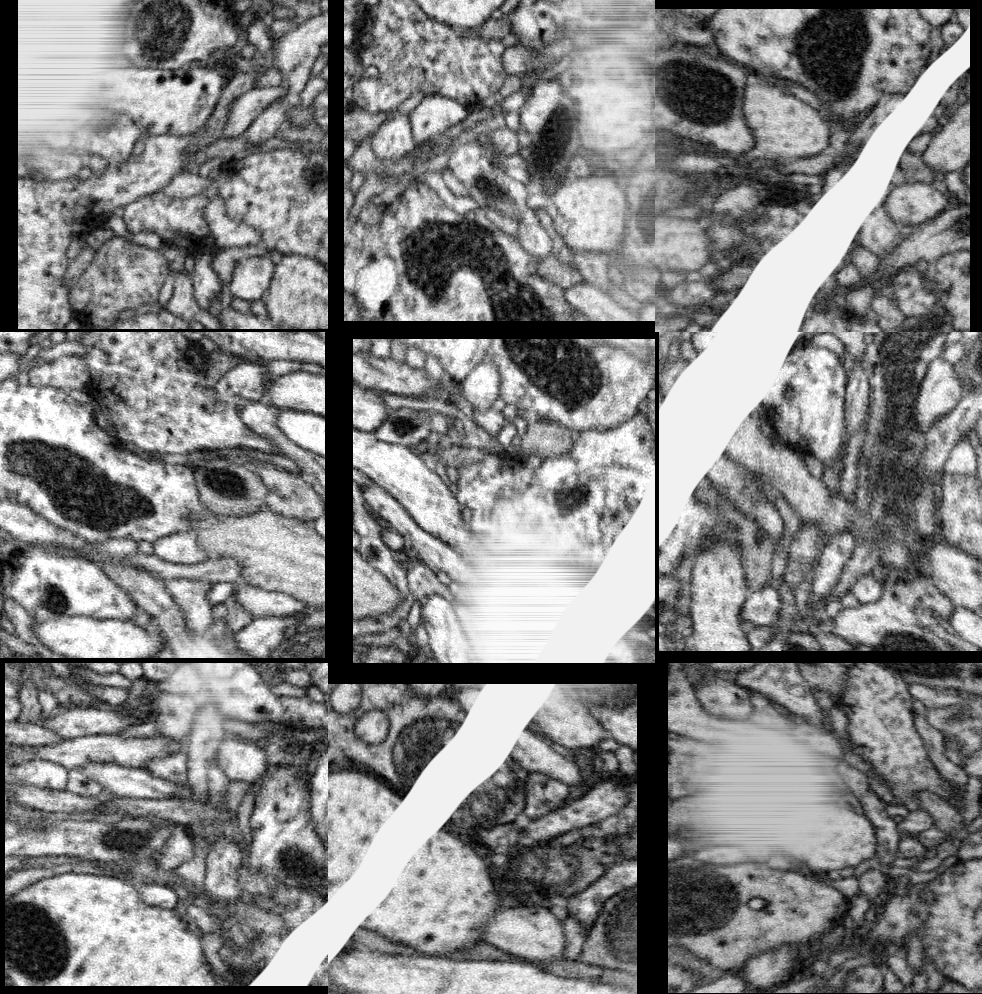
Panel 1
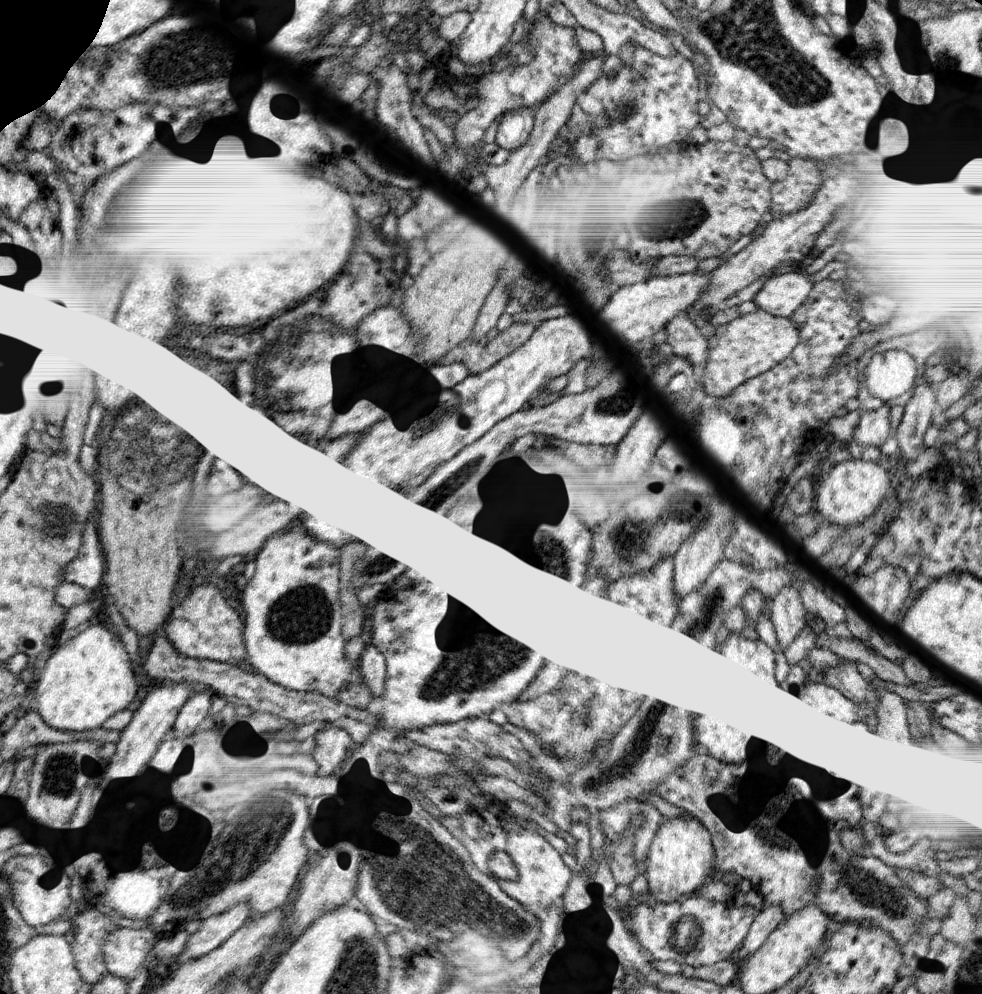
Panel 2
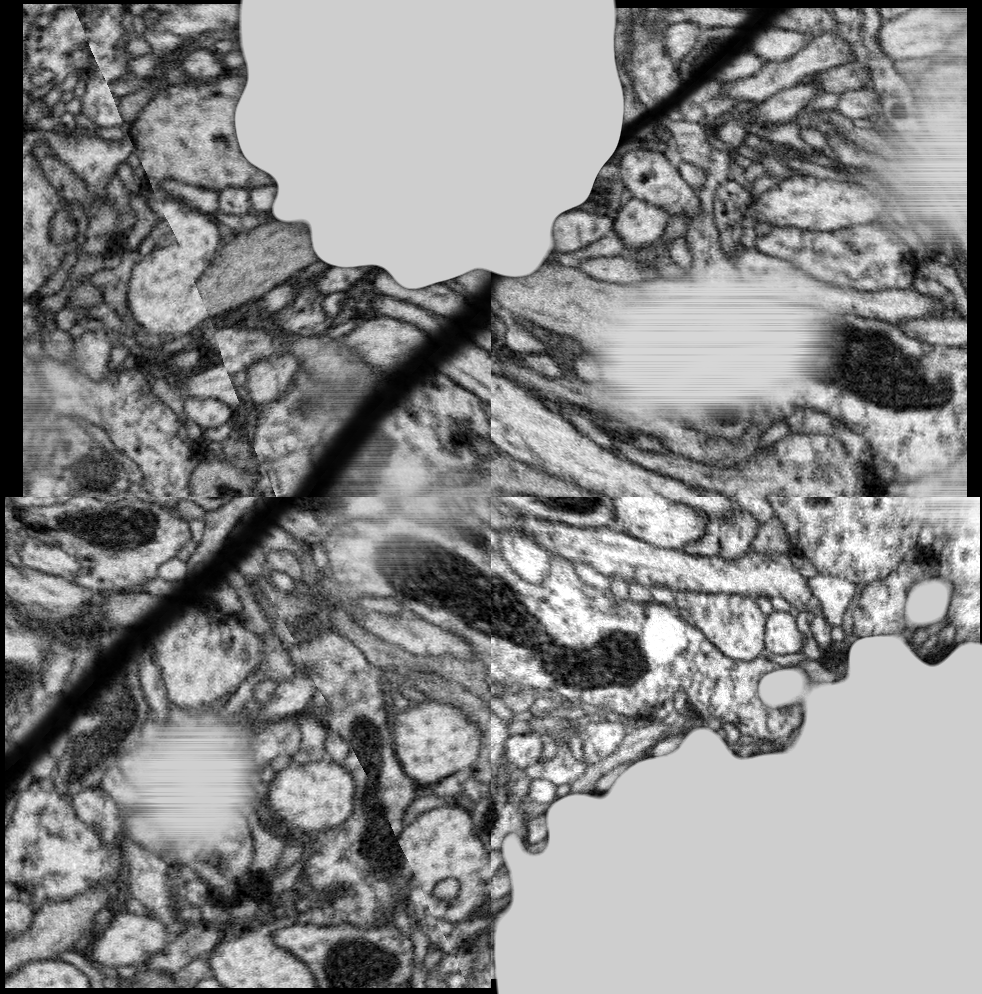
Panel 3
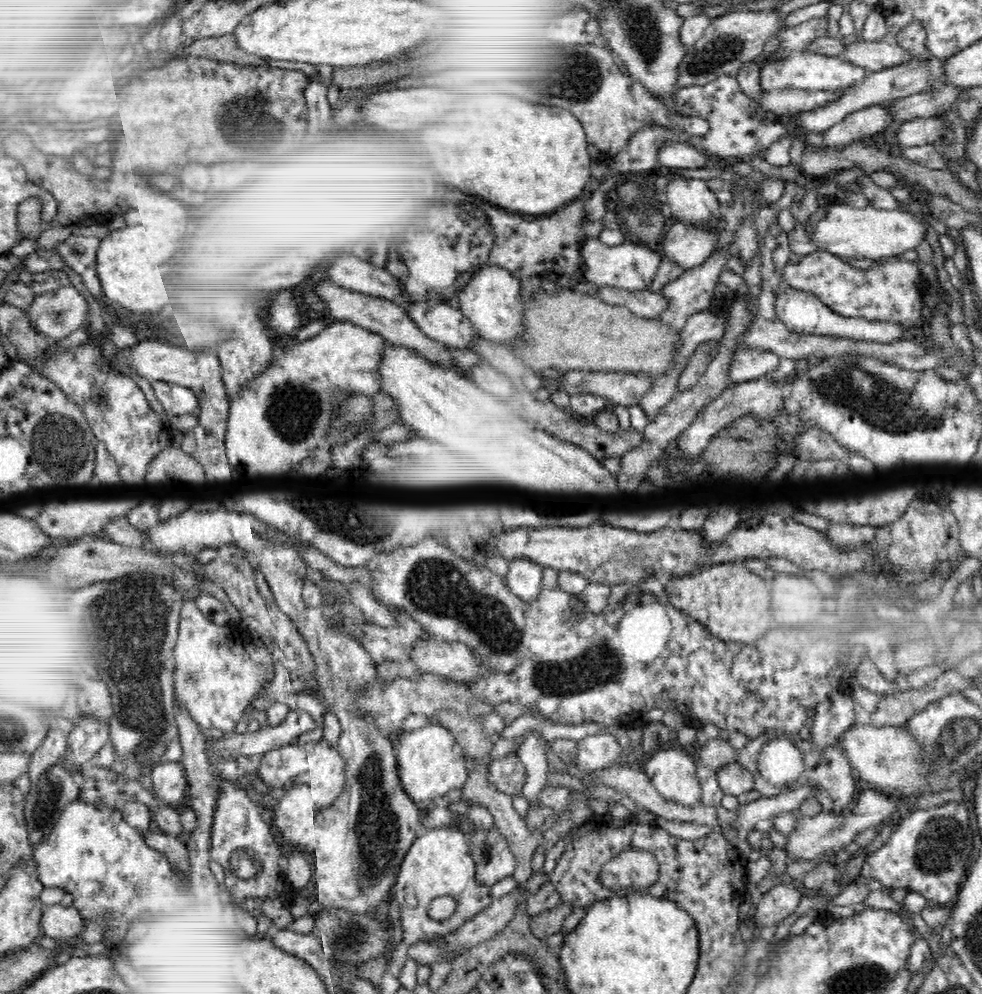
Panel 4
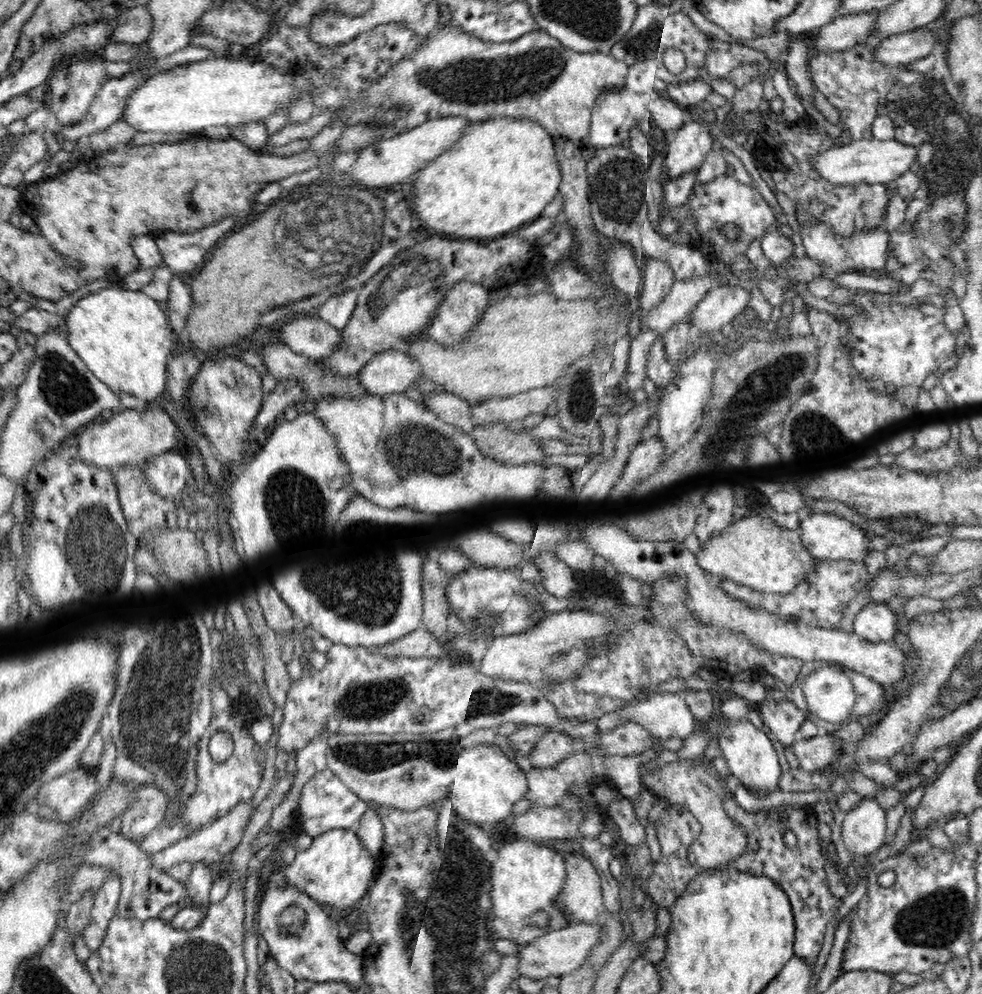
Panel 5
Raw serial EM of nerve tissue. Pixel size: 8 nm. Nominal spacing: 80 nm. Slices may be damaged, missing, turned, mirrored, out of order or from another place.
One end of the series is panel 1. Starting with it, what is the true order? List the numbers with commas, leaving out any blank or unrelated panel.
1, 3, 4, 2, 5

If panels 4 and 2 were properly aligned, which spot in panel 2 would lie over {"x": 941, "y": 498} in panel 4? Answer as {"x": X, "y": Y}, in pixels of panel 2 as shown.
{"x": 775, "y": 159}

